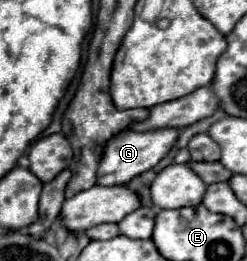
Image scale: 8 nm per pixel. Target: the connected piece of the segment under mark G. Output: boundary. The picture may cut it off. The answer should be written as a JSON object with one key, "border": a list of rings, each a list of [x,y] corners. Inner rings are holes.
{"border":[[[162,127],[162,129],[152,129],[152,131],[134,131],[134,129],[126,129],[116,133],[104,147],[102,153],[102,161],[98,167],[98,183],[100,185],[124,185],[128,183],[132,177],[152,169],[174,145],[174,141],[178,139],[178,129],[174,127]]]}

